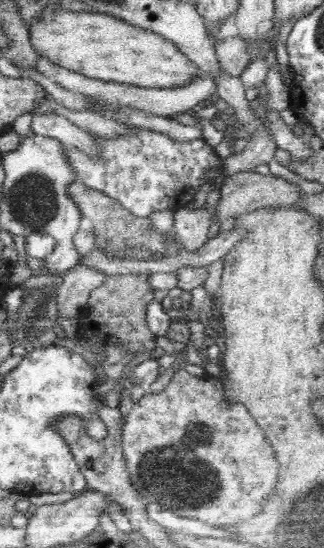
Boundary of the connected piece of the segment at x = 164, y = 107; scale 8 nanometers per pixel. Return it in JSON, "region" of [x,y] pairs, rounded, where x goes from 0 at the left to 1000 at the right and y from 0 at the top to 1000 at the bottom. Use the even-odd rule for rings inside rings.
{"region":[[[120,102],[117,130],[204,166],[262,173],[272,184],[284,184],[281,204],[349,217],[358,206],[380,197],[417,197],[512,215],[540,214],[565,204],[596,208],[605,199],[627,192],[627,186],[670,170],[670,144],[660,144],[654,137],[623,137],[620,133],[608,141],[596,141],[577,157],[556,157],[552,161],[423,161],[423,157],[401,153],[355,153],[352,150],[262,141],[256,135],[213,130],[151,111],[151,108],[133,106],[133,102]]]}

